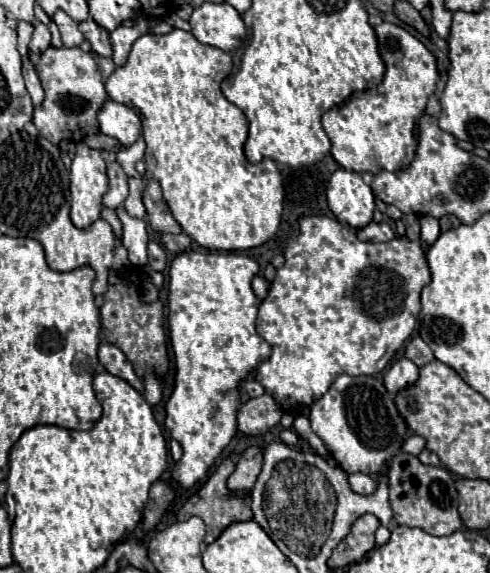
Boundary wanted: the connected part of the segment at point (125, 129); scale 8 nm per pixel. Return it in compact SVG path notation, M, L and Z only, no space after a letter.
M111 99L103 103L97 121L103 135L115 137L123 145L133 145L141 133L141 119L137 111Z

